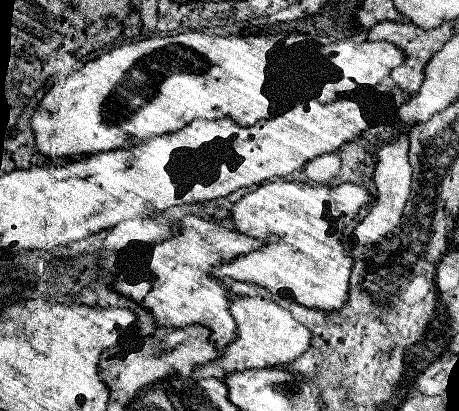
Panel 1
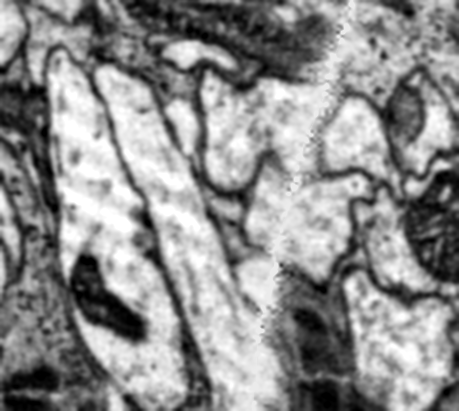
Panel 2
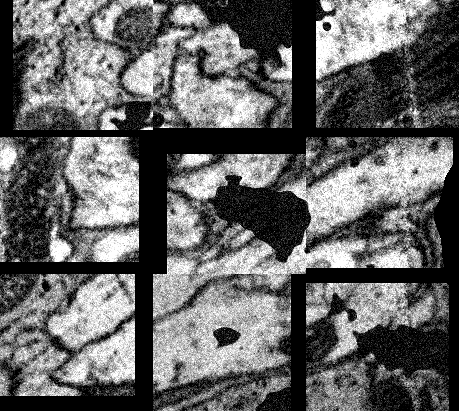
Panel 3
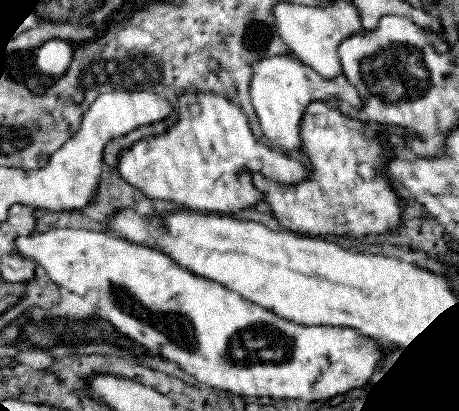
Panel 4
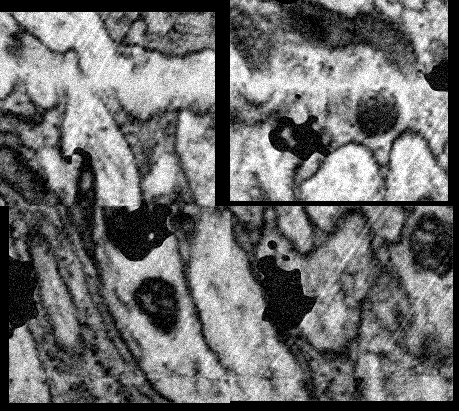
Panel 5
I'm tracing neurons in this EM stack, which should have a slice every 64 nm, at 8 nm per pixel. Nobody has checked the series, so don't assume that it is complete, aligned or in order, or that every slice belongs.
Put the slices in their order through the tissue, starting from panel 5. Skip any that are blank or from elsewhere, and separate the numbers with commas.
5, 4, 1, 2, 3

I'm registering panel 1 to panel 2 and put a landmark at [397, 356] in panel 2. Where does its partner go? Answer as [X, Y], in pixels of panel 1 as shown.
[54, 354]

